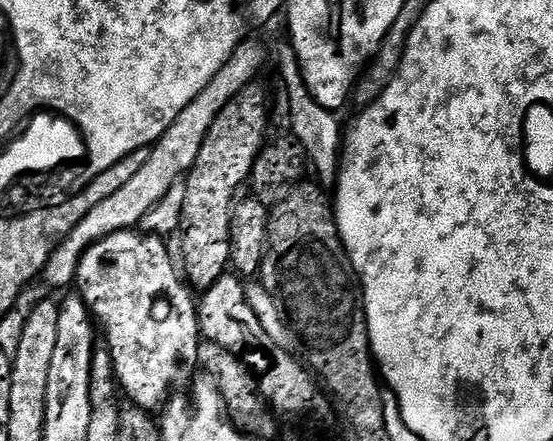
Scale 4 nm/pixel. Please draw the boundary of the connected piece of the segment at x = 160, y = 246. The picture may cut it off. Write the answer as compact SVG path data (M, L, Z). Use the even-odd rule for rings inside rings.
M132 229L108 235L83 253L78 262L76 289L97 328L106 332L104 340L110 345L121 392L126 392L129 400L144 410L161 410L171 396L174 380L182 373L182 361L190 361L197 355L200 342L199 306L195 294L175 269L167 242L157 235Z

